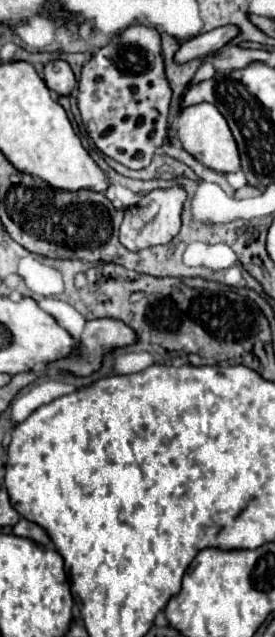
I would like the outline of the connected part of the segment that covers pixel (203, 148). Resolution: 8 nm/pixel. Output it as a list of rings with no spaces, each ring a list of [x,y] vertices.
[[[199,103],[199,105],[183,109],[177,117],[177,137],[183,149],[191,153],[197,161],[201,161],[205,167],[219,171],[219,173],[237,173],[241,169],[235,139],[229,131],[225,117],[219,113],[219,109],[215,109],[215,105]]]

